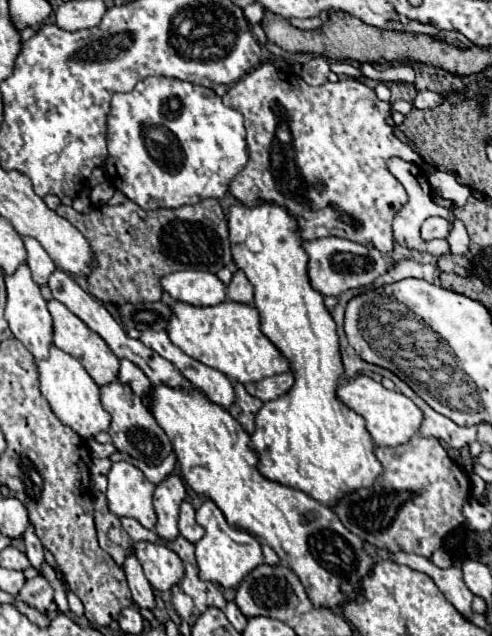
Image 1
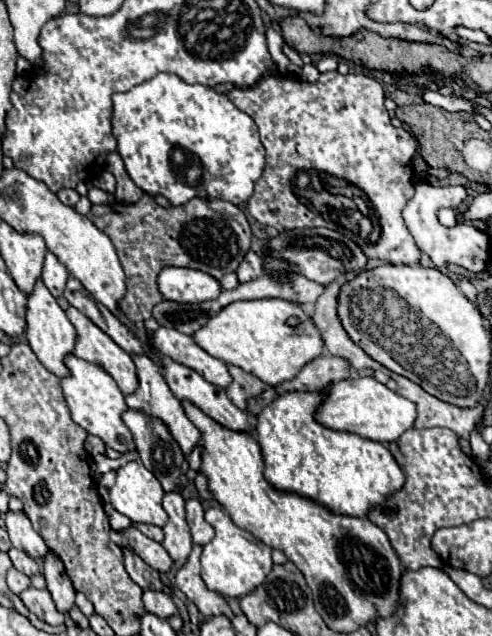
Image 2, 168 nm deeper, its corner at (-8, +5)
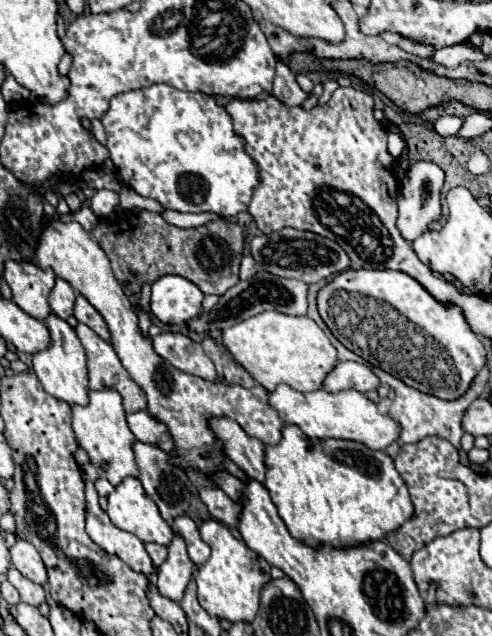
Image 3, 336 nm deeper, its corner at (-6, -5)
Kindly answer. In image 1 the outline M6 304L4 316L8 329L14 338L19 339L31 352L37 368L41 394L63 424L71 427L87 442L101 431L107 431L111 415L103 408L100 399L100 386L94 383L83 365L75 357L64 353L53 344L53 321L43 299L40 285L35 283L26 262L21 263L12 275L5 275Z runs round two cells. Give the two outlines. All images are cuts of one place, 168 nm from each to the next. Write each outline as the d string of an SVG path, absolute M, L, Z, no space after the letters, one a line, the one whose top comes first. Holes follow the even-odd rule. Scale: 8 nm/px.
M26 262L21 263L12 275L5 275L6 304L4 316L8 323L8 329L14 338L19 339L31 352L33 358L47 359L50 346L53 344L53 321L47 308L47 302L43 299L40 285L35 283Z
M52 344L47 359L34 358L34 363L37 368L41 394L47 399L51 410L59 421L71 427L85 442L94 438L101 431L107 431L111 415L101 403L100 386L94 383L83 365L75 357L64 353Z

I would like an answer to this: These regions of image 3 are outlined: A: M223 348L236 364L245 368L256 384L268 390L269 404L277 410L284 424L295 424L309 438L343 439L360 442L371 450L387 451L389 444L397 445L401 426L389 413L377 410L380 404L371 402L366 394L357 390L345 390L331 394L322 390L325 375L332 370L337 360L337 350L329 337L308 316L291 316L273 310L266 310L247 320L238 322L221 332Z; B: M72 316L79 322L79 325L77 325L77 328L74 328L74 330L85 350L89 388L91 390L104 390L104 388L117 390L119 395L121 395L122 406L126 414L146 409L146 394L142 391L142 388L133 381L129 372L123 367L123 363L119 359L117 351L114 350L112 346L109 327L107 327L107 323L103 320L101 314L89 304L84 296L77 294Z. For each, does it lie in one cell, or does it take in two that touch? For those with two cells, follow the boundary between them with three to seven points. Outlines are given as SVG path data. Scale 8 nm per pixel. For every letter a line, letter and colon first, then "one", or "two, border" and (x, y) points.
A: two, border (321, 389), (317, 388), (302, 392), (286, 383), (281, 383), (273, 391), (268, 392)
B: two, border (79, 323), (85, 323), (110, 343)

